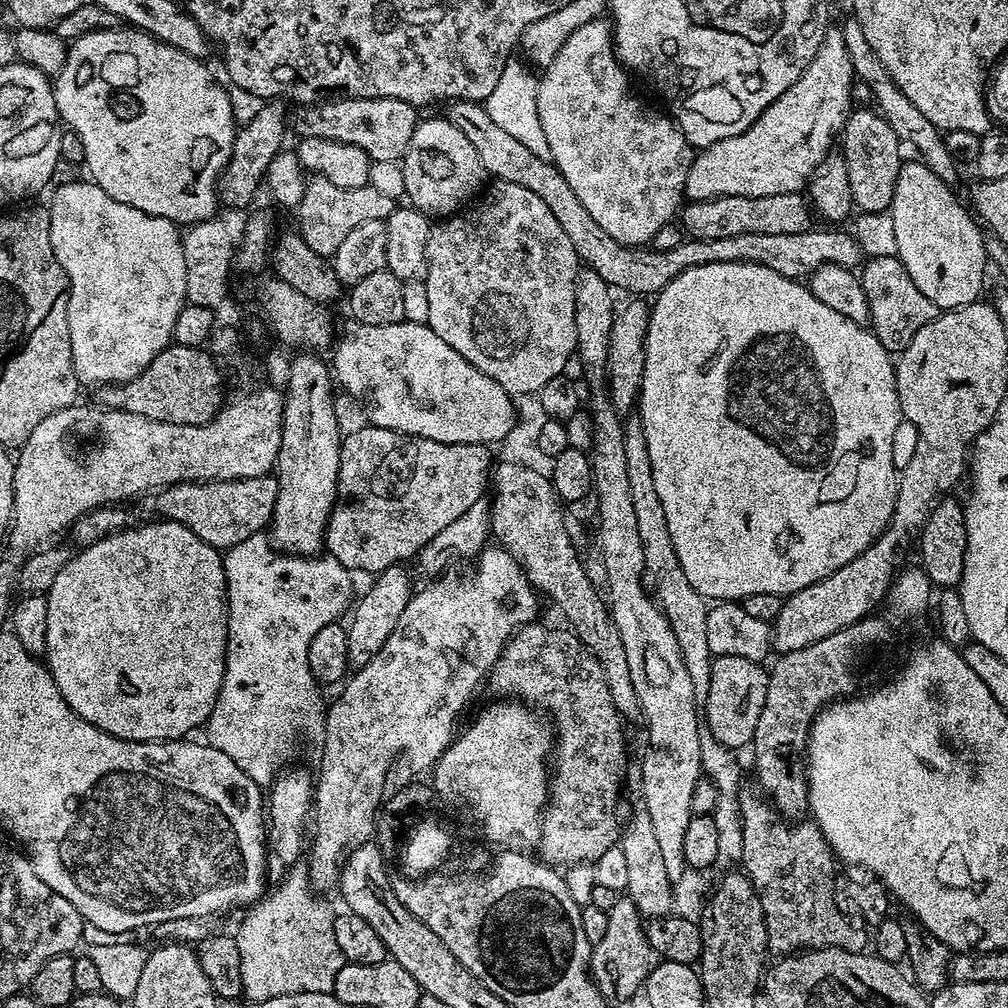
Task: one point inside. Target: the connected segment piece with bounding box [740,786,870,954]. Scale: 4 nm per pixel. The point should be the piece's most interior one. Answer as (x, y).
(789, 864)

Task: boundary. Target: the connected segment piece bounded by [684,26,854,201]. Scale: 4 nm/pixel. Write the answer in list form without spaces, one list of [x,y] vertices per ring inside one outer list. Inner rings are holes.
[[[840,26],[829,27],[822,38],[822,46],[818,54],[802,70],[798,82],[786,90],[746,129],[742,134],[722,138],[722,142],[714,142],[709,148],[699,149],[692,157],[692,164],[686,174],[684,195],[689,201],[712,200],[715,196],[753,196],[762,198],[770,194],[790,194],[807,189],[812,177],[820,171],[826,160],[832,143],[837,143],[843,133],[848,113],[853,111],[852,85],[854,75],[849,51],[846,50],[843,30]]]

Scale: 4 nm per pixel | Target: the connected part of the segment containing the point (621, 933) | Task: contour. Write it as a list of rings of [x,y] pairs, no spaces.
[[[617,898],[607,913],[606,934],[602,942],[592,945],[590,975],[605,1000],[628,1000],[643,989],[644,980],[654,963],[654,953],[644,933],[645,917],[641,916],[632,900]]]

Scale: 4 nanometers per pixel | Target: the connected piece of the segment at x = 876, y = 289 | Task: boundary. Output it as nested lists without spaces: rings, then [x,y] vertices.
[[[874,256],[867,263],[863,265],[865,268],[864,272],[862,271],[862,279],[870,306],[871,331],[875,332],[878,342],[882,342],[882,346],[889,354],[899,354],[906,346],[910,346],[914,334],[918,334],[918,330],[922,330],[922,326],[926,326],[926,322],[930,322],[937,316],[938,309],[935,304],[930,302],[930,298],[926,298],[926,294],[922,294],[922,290],[918,290],[918,286],[914,286],[914,278],[910,278],[910,274],[906,274],[906,266],[901,262],[899,256]]]

